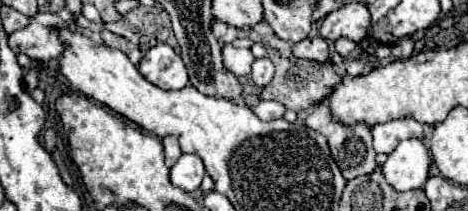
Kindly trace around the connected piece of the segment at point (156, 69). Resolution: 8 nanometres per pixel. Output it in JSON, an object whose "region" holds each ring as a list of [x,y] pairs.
{"region":[[[166,43],[152,47],[142,57],[138,71],[160,89],[182,89],[188,85],[188,73],[182,57]]]}

